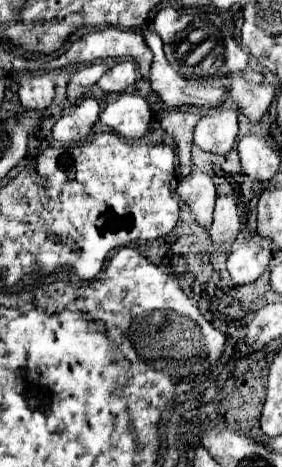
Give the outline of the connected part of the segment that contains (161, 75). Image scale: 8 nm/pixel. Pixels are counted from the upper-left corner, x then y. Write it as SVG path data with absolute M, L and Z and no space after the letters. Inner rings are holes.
M146 31L144 41L154 55L154 61L150 67L150 85L160 95L160 99L168 107L202 105L202 101L196 97L198 83L194 79L184 79L180 73L172 69L172 65L164 57L162 39L154 31Z

